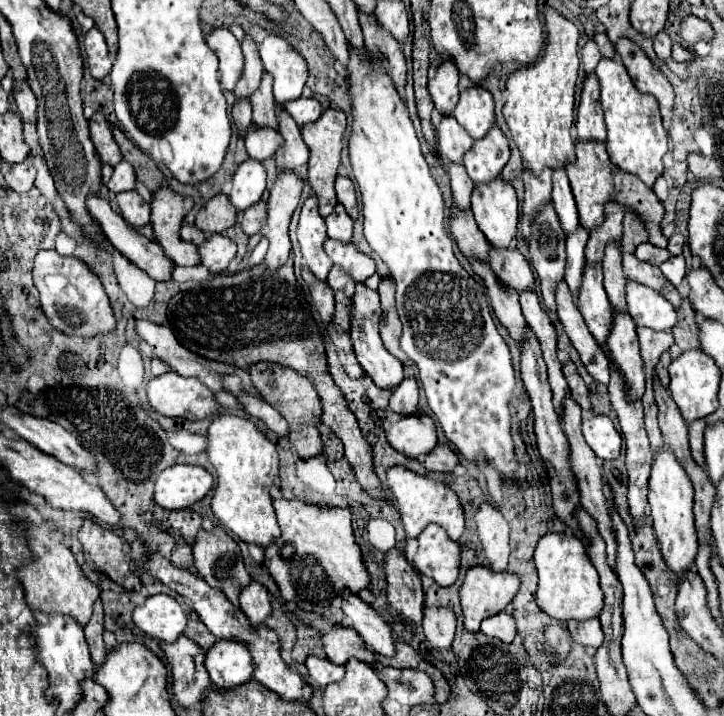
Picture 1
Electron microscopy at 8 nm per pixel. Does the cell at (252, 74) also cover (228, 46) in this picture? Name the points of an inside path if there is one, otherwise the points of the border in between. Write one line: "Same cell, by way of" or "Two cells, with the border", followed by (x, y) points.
Two cells, with the border (234, 92), (234, 89), (236, 88), (236, 83), (238, 82), (238, 79), (241, 77), (242, 71), (244, 70), (245, 59), (241, 48), (241, 44)

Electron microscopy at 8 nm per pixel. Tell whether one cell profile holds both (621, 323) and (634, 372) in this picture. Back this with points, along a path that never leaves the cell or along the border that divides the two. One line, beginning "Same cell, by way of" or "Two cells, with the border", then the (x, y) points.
Same cell, by way of (617, 348)

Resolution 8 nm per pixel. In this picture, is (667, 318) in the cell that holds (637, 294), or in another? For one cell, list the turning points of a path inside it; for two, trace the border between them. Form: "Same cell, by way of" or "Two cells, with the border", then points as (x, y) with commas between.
Same cell, by way of (654, 304)

